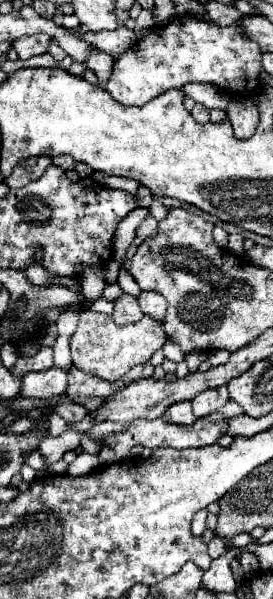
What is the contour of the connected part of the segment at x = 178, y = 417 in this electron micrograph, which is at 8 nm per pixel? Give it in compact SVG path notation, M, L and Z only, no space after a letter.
M181 402L181 404L173 404L173 408L169 408L169 412L165 412L163 420L171 422L171 424L193 424L197 418L191 410L191 404Z

